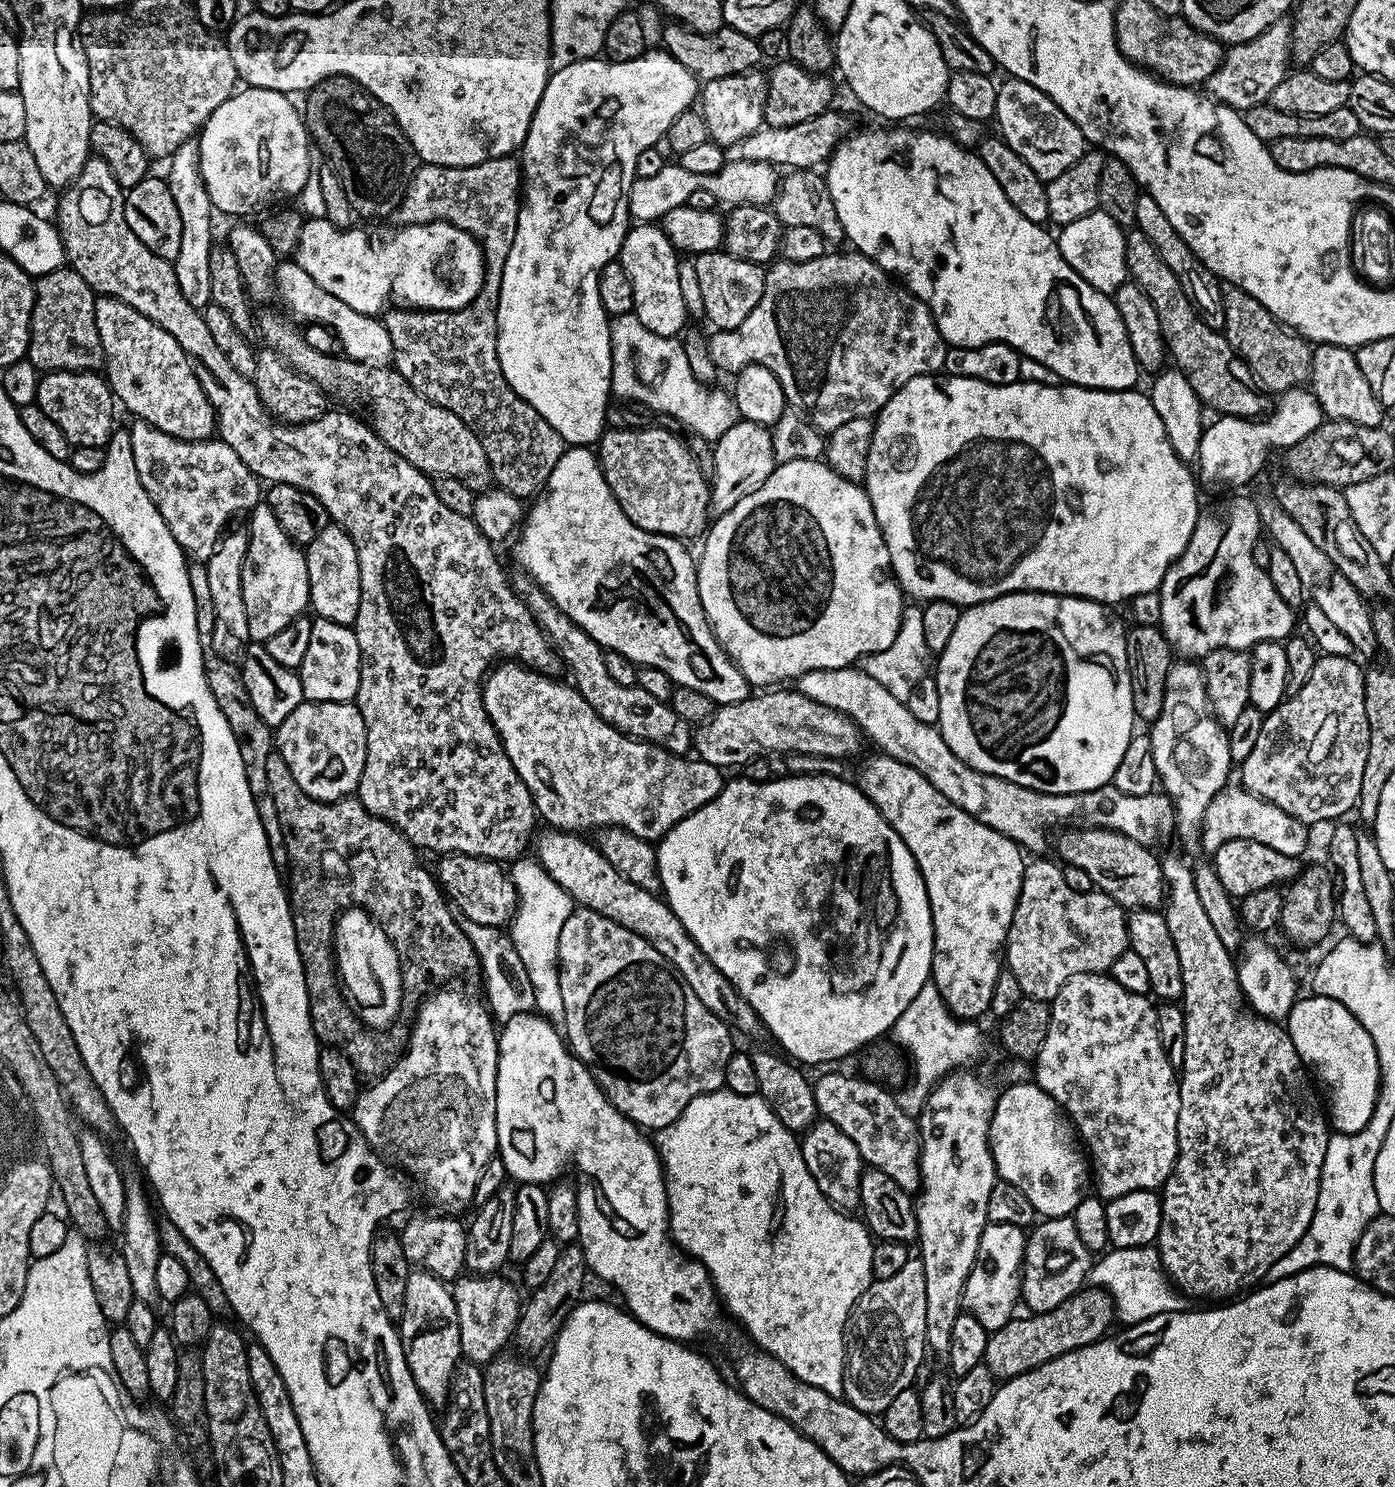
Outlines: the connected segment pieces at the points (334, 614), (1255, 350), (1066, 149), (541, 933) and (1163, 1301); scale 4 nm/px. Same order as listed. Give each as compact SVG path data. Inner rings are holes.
M329 523L312 543L305 547L307 574L310 578L309 605L319 619L355 625L361 606L361 571L354 542L341 527Z
M1221 283L1220 293L1224 311L1223 334L1232 349L1243 358L1253 377L1273 394L1303 385L1312 370L1313 345L1291 328L1286 328L1280 321L1275 320L1270 310L1266 310L1266 306L1258 302L1258 298L1246 294L1246 290L1233 284Z
M1008 78L1005 81L1005 84L1001 83L996 89L994 124L1000 127L999 135L1008 143L1010 150L1014 150L1014 154L1018 154L1029 164L1030 170L1034 170L1038 178L1045 182L1058 178L1062 170L1070 170L1070 166L1074 166L1074 162L1078 162L1078 158L1084 156L1086 141L1082 130L1078 130L1078 126L1074 126L1074 122L1066 118L1063 110L1049 96L1042 94L1042 90L1030 86L1030 82L1022 82L1015 78Z
M523 856L510 866L510 875L517 892L516 914L510 922L511 942L516 948L533 986L535 1009L548 1019L560 1035L566 1030L566 1012L562 1001L558 936L566 918L576 907L575 900L564 887L550 878L547 870L532 856Z
M1155 1247L1112 1248L1097 1260L1100 1261L1097 1264L1095 1261L1090 1272L1091 1283L1103 1288L1112 1297L1114 1312L1119 1323L1121 1320L1121 1325L1131 1326L1158 1314L1182 1312L1189 1307L1189 1297L1174 1287L1163 1264L1160 1263L1160 1253Z

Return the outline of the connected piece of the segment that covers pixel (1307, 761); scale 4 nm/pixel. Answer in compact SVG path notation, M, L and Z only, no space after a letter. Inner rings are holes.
M1321 655L1316 661L1310 678L1306 678L1302 690L1291 693L1280 707L1265 715L1264 721L1262 722L1262 734L1258 734L1258 743L1254 745L1254 750L1250 753L1250 758L1246 758L1243 764L1239 765L1239 783L1250 794L1254 794L1258 798L1262 798L1266 802L1278 806L1278 810L1286 810L1286 814L1298 818L1306 826L1320 824L1323 820L1332 820L1331 822L1336 822L1341 818L1347 817L1344 815L1346 815L1351 808L1353 811L1353 809L1357 807L1360 791L1362 790L1362 770L1366 767L1366 750L1370 750L1370 730L1366 726L1364 672L1362 668L1359 668L1359 666L1352 661L1352 658L1348 656Z

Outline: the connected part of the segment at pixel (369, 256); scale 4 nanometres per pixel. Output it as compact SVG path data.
M308 218L300 231L294 259L318 286L322 286L322 290L330 290L334 298L342 298L346 306L367 316L379 317L385 311L384 303L391 298L392 291L396 291L396 300L400 303L397 305L412 310L456 312L474 302L484 285L484 252L469 232L441 220L430 224L406 224L397 229L381 240L368 241L367 234L359 226L345 230L336 228L326 219Z

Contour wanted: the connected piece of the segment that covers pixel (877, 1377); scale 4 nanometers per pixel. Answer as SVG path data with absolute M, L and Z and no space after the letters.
M910 1258L898 1274L873 1282L856 1300L844 1326L844 1394L843 1399L858 1410L882 1414L902 1390L913 1387L912 1379L926 1353L926 1274L919 1258Z

